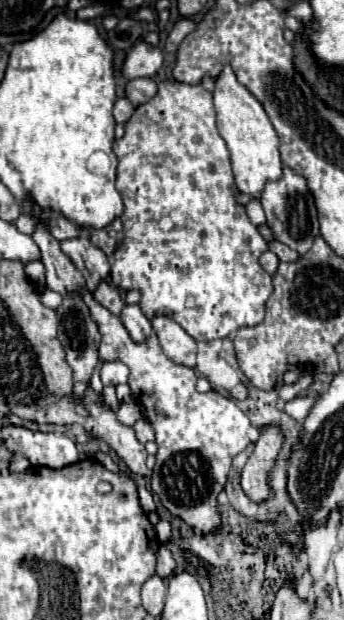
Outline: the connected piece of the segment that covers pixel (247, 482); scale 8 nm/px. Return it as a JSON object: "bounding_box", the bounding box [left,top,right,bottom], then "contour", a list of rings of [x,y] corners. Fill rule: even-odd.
{"bounding_box":[241,426,285,504],"contour":[[[263,426],[259,440],[255,440],[253,454],[249,456],[241,472],[241,488],[249,500],[261,504],[273,496],[271,470],[277,462],[279,450],[285,442],[285,434],[279,426]]]}

